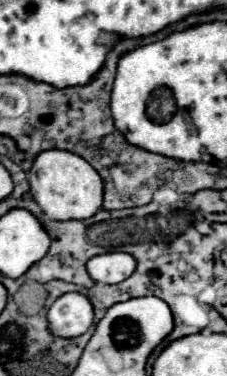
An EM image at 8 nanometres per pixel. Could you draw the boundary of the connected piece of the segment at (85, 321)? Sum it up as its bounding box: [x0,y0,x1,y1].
[47,292,93,338]

